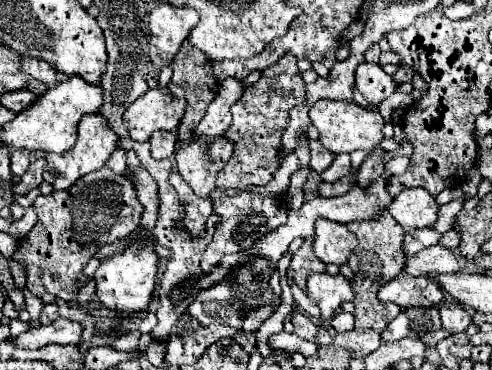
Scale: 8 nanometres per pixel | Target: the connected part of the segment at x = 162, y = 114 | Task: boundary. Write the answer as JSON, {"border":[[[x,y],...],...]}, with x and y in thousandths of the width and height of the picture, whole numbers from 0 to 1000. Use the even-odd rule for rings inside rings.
{"border":[[[305,241],[252,300],[252,343],[272,381],[301,381],[313,354],[354,354],[378,300],[378,273],[337,241]]]}

